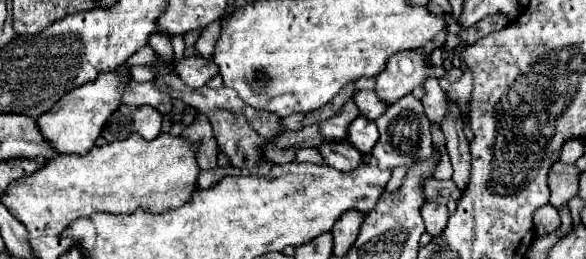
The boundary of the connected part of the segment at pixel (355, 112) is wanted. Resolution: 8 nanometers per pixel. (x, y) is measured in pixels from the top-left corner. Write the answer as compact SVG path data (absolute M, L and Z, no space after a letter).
M348 100L338 114L334 114L332 118L328 118L320 124L320 132L322 132L322 136L332 138L332 140L344 140L348 136L348 126L358 116L360 116L358 106L354 104L354 100Z

